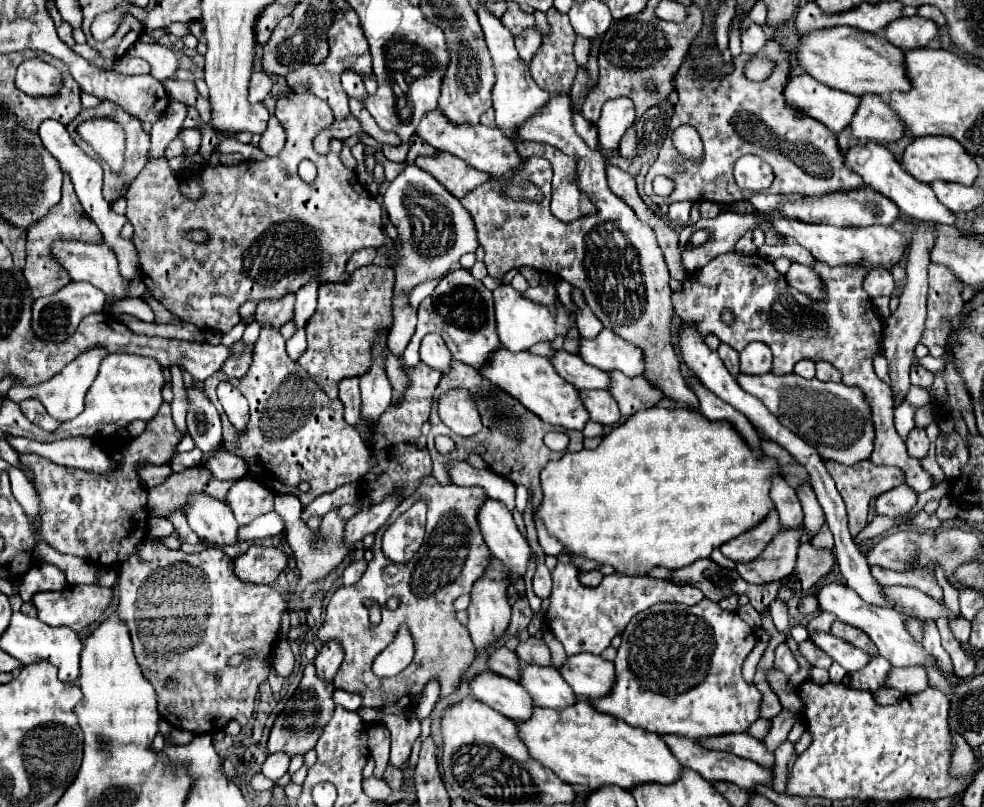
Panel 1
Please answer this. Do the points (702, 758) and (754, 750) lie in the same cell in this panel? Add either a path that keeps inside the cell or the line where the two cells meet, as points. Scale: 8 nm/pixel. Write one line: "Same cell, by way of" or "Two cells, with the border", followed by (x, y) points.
Two cells, with the border (699, 740), (699, 743), (702, 743), (707, 749), (732, 753), (741, 759), (755, 762), (757, 765), (773, 773)

